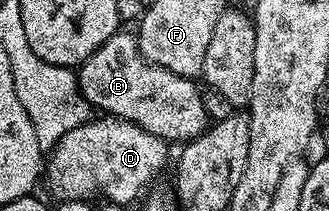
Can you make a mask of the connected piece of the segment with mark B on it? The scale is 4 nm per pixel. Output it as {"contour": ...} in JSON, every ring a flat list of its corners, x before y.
{"contour":[[118,31,115,35,111,35,111,39,107,39,107,43,99,47,99,51,95,51,95,55,91,55,79,66,77,84,85,100,94,110,101,109,97,111,135,123,143,127,143,131,151,131,151,135,162,137,166,143,193,141,205,132,210,124,202,90,200,88,197,90,198,82,187,77,177,77,163,67,149,64,149,60,141,56,136,36,132,32,125,32]]}

